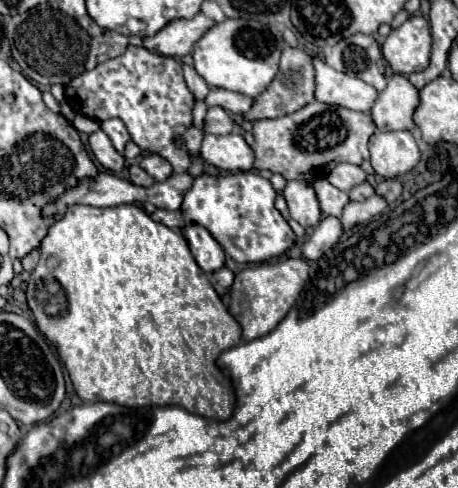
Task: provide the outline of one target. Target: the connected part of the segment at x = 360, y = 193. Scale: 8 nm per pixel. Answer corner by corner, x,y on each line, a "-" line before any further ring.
363,182
363,184
359,184
359,186
355,186
355,188
349,190
349,198
351,200
365,200
371,194
375,194
375,188
369,182

